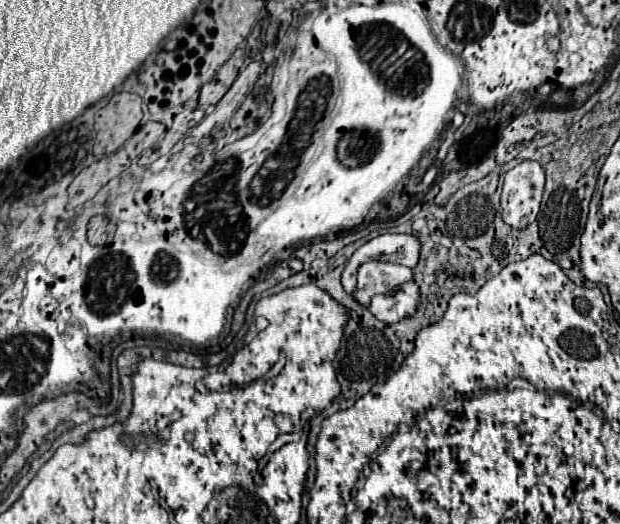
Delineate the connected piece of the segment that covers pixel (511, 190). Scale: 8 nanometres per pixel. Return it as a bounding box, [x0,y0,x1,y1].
[502,160,544,229]

